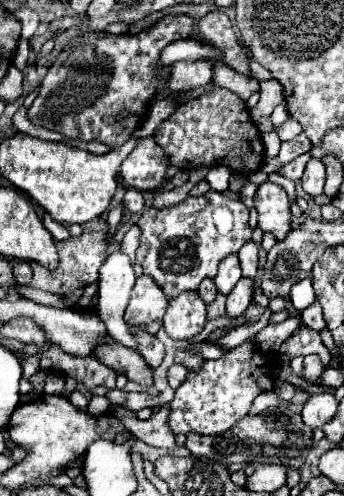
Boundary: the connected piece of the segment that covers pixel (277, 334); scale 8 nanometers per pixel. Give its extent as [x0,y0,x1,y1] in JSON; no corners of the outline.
[255,317,301,353]

